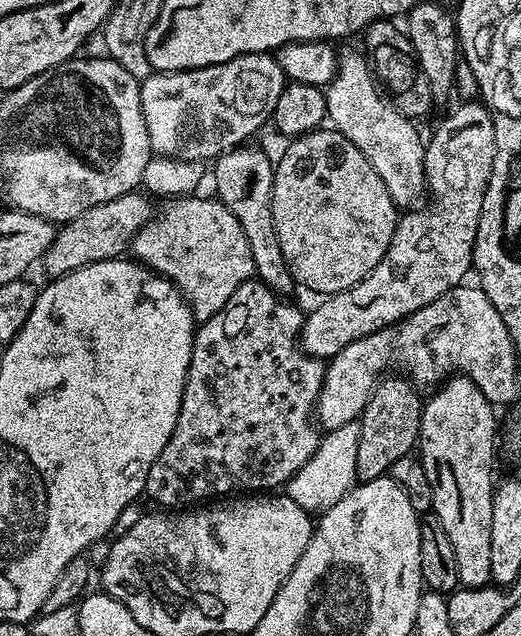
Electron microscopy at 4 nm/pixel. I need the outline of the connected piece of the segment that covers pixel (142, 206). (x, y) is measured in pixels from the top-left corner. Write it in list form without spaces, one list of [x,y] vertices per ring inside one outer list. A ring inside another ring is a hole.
[[[132,193],[118,195],[113,197],[113,201],[85,209],[56,230],[53,245],[49,245],[43,255],[41,267],[48,271],[48,276],[58,277],[90,263],[120,258],[130,248],[136,233],[153,218],[150,201],[152,202],[146,194]]]

